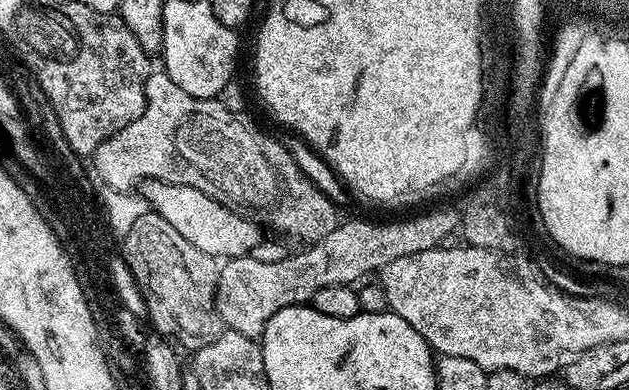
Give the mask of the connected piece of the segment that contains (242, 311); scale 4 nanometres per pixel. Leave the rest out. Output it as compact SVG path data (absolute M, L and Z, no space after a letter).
M427 211L424 215L415 215L412 219L395 219L392 223L366 223L363 219L351 219L340 222L324 239L302 248L300 255L288 254L285 261L262 262L249 255L239 255L235 259L227 259L219 268L219 280L215 290L215 307L223 319L224 328L236 331L245 337L258 340L263 334L265 325L273 313L286 307L298 307L310 304L313 293L317 289L325 289L325 285L355 285L366 280L367 275L378 272L389 261L397 261L397 257L409 257L409 253L425 253L425 249L446 244L451 234L456 233L461 223L461 215L455 211Z

